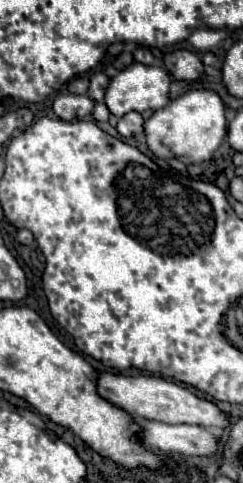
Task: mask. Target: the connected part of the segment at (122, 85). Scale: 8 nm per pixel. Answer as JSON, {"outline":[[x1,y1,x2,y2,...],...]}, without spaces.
{"outline":[[132,64,118,72,106,90,108,110,122,118,128,112,158,110,168,104,170,76,158,66]]}

